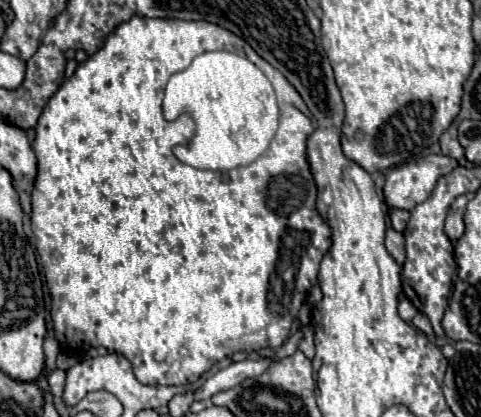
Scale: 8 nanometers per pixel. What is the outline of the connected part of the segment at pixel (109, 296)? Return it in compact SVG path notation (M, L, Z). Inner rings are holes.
M134 16L134 20L128 20L126 24L120 24L120 26L108 36L106 44L104 44L94 56L90 56L90 58L82 62L82 64L76 68L76 72L72 74L72 78L68 78L68 80L58 88L58 92L50 98L50 104L46 104L46 108L42 110L42 116L40 116L38 126L36 126L36 142L32 144L32 148L36 150L36 158L38 158L38 180L36 180L34 192L32 192L32 230L34 230L36 238L38 238L36 250L38 250L40 258L42 258L42 266L44 266L44 272L46 272L46 284L48 284L48 290L50 290L50 294L52 294L52 310L50 310L50 314L52 314L52 322L54 322L54 330L56 330L56 340L60 342L60 348L62 348L62 350L78 350L78 348L82 348L82 344L90 344L90 346L94 346L94 348L96 348L96 346L104 346L106 350L118 352L118 354L126 356L126 358L132 362L132 366L134 366L134 376L136 376L138 382L148 384L148 386L170 386L170 384L192 384L192 382L196 382L204 372L208 372L208 370L214 366L214 362L220 362L222 358L226 358L226 356L230 356L230 354L234 354L234 352L246 352L246 350L248 350L248 352L264 352L264 350L268 350L268 348L272 346L272 338L274 338L274 350L276 350L276 348L280 348L280 346L284 344L284 340L288 340L292 322L294 322L294 318L298 316L298 310L300 310L302 302L306 300L308 290L318 282L320 260L324 258L324 254L326 254L326 252L330 250L330 246L332 246L332 228L324 222L324 218L322 218L322 216L318 214L318 210L316 210L316 182L314 182L314 176L312 176L312 172L310 172L310 164L308 164L308 158L306 158L306 140L308 140L308 136L314 132L314 126L312 126L312 120L310 120L306 114L302 114L302 112L298 110L300 100L302 100L301 96L293 86L290 86L290 83L286 80L284 75L278 72L274 66L270 66L264 58L260 58L260 56L252 50L252 46L246 44L246 40L242 40L242 38L238 38L236 34L232 34L230 30L226 30L226 28L222 28L222 26L218 26L218 24L210 24L210 22L206 22L206 20L196 20L196 22L192 22L192 20L168 20L168 18L140 18L140 16ZM218 50L220 50L220 52L234 52L234 54L244 55L248 60L252 60L258 68L262 68L262 72L266 72L268 80L274 84L276 100L285 101L280 102L280 128L278 128L278 132L276 132L276 136L274 136L274 140L272 140L270 148L268 148L254 164L250 164L250 166L246 166L246 168L234 168L234 170L228 170L228 172L196 170L196 168L192 168L192 166L182 164L182 162L172 154L172 148L174 148L178 142L186 142L186 140L192 136L192 132L194 132L194 122L190 120L190 116L180 116L178 120L174 120L174 124L170 124L170 122L166 122L164 116L162 116L162 96L164 96L166 80L168 80L174 72L180 72L182 68L190 66L190 60L192 60L194 56L198 56L198 54L202 54L202 52L218 52ZM272 284L280 284L280 292L274 292L274 290L272 290Z

